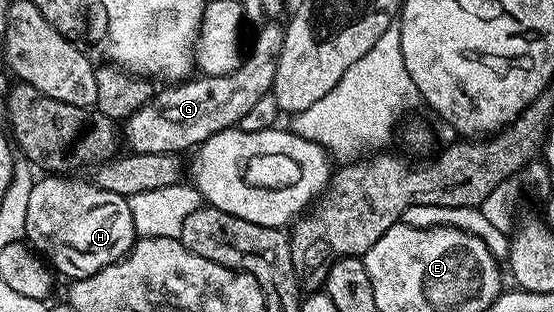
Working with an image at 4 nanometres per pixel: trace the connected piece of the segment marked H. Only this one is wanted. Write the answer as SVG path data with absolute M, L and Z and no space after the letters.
M40 176L29 195L29 211L25 211L26 240L36 253L46 258L56 274L64 273L67 279L88 277L109 267L129 252L137 240L128 198L113 195L113 191L105 191L90 180L77 181L73 177L76 176Z

